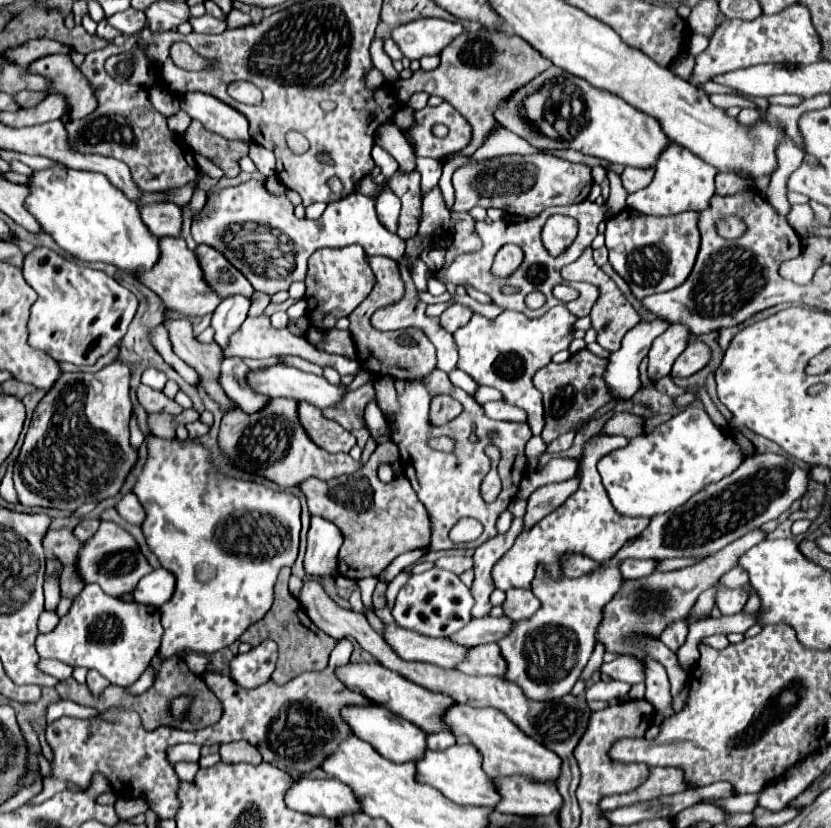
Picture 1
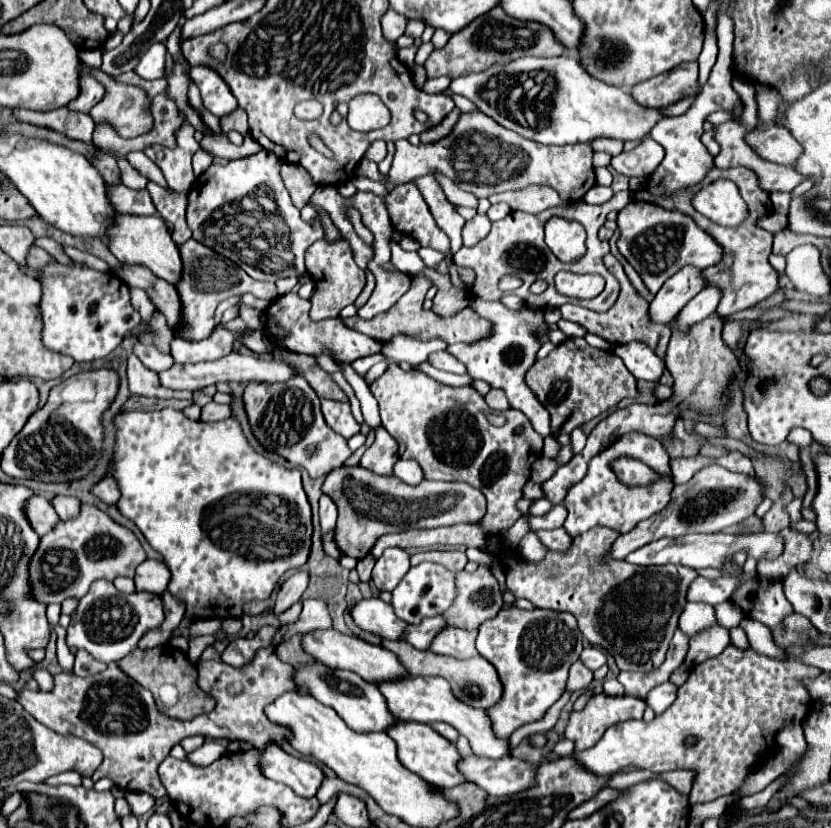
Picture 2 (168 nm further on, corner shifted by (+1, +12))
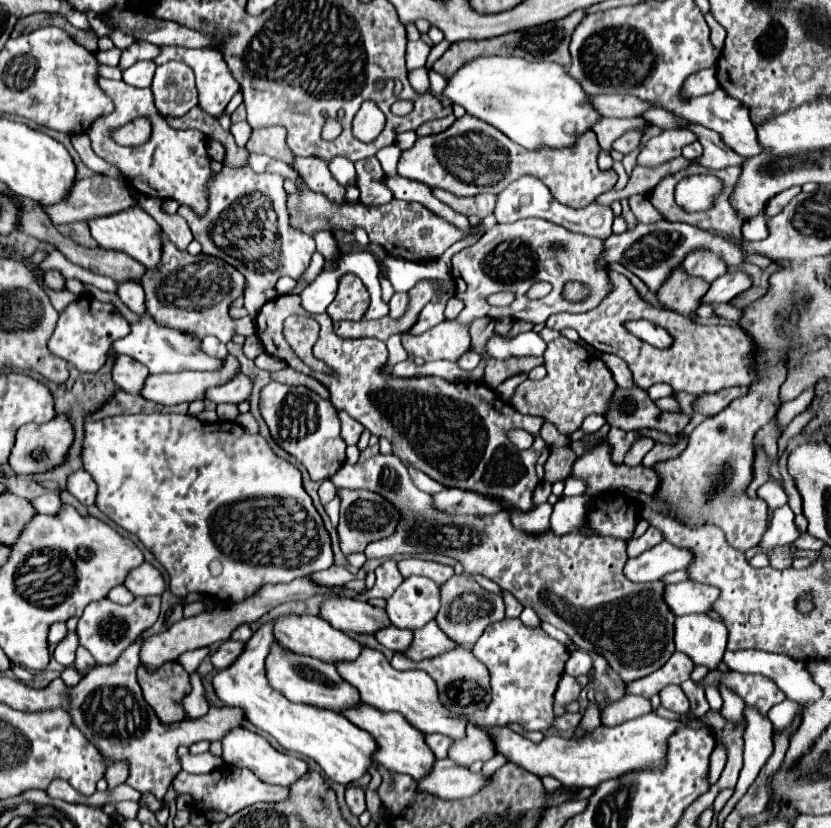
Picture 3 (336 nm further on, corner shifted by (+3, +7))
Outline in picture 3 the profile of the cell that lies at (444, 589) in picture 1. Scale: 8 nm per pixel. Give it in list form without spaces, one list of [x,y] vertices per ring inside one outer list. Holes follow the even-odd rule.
[[[409,576],[387,600],[387,616],[397,628],[423,628],[441,608],[439,586],[425,576]]]

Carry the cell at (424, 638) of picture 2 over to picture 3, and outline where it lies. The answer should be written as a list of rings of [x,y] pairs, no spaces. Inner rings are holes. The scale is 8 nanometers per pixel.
[[[387,626],[383,630],[379,630],[375,634],[375,638],[385,646],[385,648],[391,648],[395,652],[405,652],[411,642],[413,642],[413,630],[401,630],[401,628],[395,628],[395,626]]]

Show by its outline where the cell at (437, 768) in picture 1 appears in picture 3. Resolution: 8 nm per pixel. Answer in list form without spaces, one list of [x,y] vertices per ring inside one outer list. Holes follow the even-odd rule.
[[[359,704],[359,708],[351,708],[351,712],[343,712],[343,714],[347,716],[347,720],[351,720],[355,726],[367,730],[375,738],[375,742],[379,746],[379,752],[375,754],[377,764],[381,764],[393,772],[399,772],[399,774],[409,774],[415,780],[421,780],[431,772],[431,768],[435,764],[435,756],[433,756],[431,748],[427,748],[423,732],[419,732],[415,726],[407,724],[407,720],[403,720],[403,716],[393,714],[393,712],[379,712],[367,704]]]

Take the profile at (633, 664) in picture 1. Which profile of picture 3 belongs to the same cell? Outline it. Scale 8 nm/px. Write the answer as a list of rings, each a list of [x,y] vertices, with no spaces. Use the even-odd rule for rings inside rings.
[[[575,650],[571,652],[571,658],[565,664],[565,672],[571,676],[581,676],[581,674],[589,674],[593,668],[593,660],[587,652],[583,650]]]

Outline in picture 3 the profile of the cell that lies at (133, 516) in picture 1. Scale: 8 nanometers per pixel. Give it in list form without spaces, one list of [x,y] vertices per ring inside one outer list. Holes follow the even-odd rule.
[[[77,470],[75,474],[71,474],[69,480],[67,480],[67,490],[69,490],[69,494],[73,494],[83,506],[95,504],[97,484],[95,484],[93,476],[91,476],[87,470]]]

